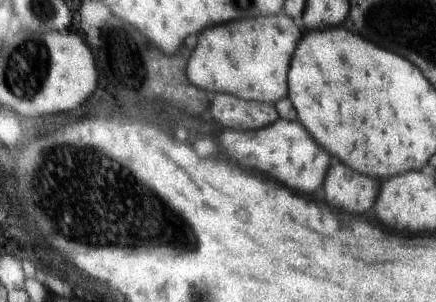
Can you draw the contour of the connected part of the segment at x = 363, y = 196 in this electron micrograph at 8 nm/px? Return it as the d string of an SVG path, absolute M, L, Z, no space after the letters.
M337 162L335 168L331 166L331 172L327 172L323 192L329 206L351 214L363 214L373 206L379 194L379 180L367 178Z

